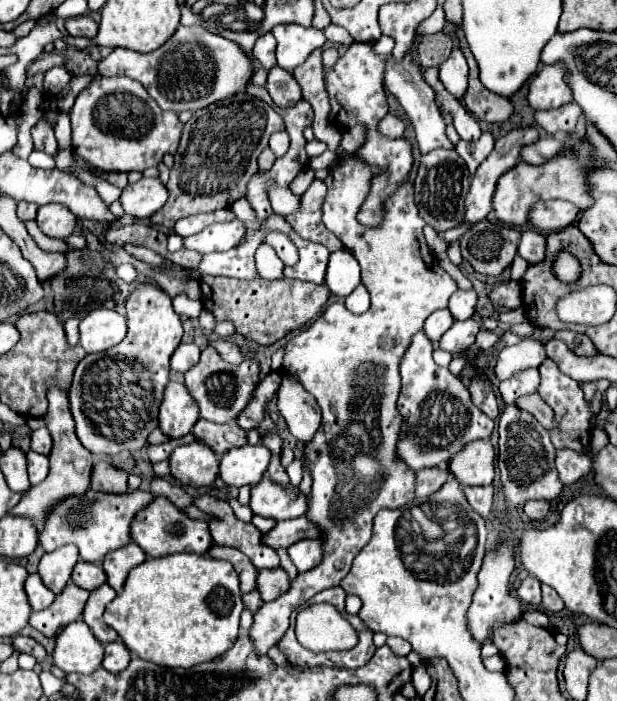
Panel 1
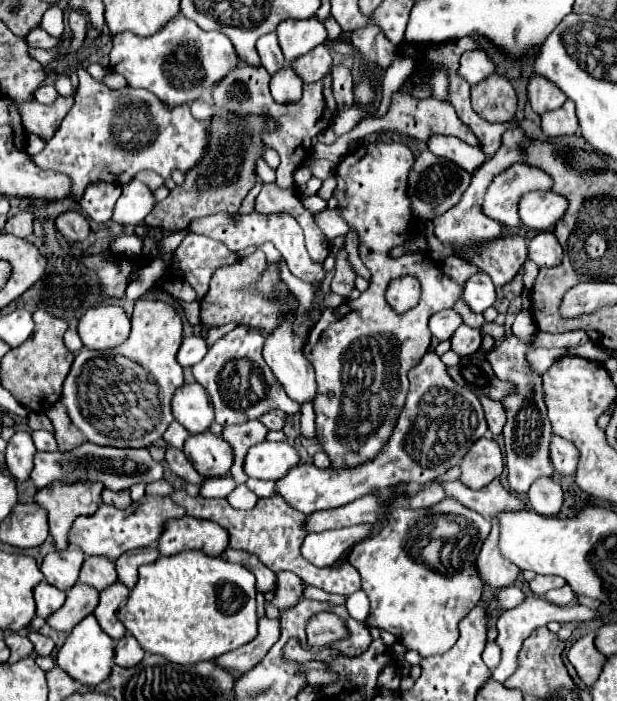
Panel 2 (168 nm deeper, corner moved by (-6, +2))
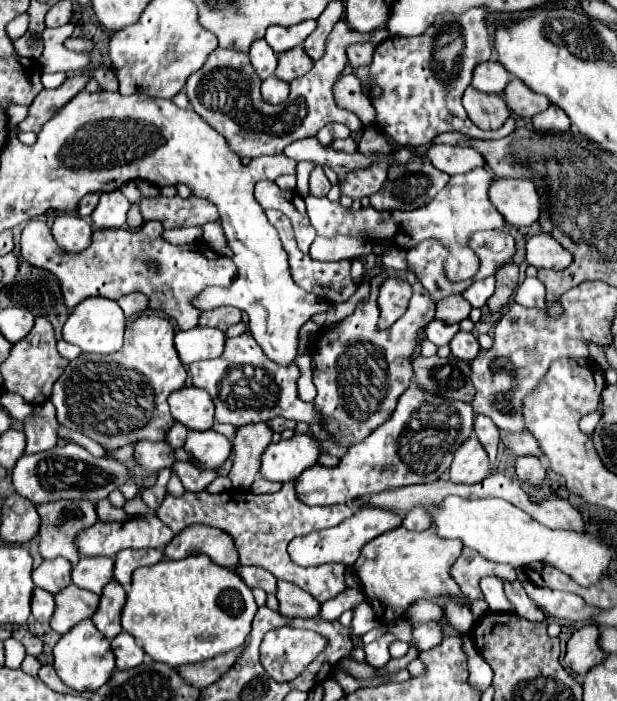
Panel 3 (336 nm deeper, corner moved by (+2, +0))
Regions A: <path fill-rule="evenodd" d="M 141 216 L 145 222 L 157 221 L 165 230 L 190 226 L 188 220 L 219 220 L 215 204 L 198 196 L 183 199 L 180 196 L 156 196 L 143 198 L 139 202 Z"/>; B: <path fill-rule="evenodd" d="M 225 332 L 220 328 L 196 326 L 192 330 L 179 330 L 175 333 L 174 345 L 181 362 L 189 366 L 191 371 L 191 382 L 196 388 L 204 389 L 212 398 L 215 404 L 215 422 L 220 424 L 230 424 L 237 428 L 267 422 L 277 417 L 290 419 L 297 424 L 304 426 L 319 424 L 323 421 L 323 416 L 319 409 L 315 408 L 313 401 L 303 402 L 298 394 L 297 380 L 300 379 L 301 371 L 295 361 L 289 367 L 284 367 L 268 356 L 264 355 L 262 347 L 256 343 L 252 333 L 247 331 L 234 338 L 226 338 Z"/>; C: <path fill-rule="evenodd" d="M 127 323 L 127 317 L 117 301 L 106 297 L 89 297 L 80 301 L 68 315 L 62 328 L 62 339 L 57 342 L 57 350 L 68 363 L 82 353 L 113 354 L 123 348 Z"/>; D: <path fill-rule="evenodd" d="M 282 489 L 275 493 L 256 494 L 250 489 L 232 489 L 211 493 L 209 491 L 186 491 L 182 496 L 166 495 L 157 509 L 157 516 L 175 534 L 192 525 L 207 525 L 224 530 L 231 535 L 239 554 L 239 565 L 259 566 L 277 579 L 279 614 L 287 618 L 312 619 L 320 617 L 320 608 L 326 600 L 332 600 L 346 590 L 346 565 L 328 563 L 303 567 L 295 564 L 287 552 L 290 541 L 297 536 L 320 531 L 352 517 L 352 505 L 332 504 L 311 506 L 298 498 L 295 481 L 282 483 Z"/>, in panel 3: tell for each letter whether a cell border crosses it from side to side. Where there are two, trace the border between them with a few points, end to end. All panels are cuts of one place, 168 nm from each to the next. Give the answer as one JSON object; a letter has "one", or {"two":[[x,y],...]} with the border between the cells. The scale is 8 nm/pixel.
{"A":"one","B":{"two":[[227,338],[224,342],[224,349],[219,356],[194,361],[188,365]]},"C":{"two":[[62,339],[74,344],[83,352]]},"D":{"two":[[277,579],[294,583],[307,591],[320,604]]}}

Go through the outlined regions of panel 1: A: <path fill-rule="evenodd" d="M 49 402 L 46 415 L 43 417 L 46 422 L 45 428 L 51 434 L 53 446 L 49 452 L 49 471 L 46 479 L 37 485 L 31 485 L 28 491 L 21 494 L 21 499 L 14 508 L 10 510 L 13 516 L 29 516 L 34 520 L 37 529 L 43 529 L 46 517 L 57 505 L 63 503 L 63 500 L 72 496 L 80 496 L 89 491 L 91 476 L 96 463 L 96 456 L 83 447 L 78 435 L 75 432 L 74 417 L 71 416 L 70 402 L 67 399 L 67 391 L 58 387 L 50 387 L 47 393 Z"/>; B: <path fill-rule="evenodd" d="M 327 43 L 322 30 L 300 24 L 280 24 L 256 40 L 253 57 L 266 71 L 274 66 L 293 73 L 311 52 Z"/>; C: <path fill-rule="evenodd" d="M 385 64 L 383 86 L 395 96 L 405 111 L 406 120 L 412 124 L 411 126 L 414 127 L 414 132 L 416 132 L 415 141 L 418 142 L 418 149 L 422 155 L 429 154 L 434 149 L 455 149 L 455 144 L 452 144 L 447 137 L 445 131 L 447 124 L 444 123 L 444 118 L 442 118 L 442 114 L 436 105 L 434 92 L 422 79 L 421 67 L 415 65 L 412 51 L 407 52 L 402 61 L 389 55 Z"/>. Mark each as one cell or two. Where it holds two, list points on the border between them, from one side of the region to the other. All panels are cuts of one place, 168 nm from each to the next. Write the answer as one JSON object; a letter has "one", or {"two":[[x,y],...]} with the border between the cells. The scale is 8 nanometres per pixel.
{"A":"one","B":{"two":[[271,32],[276,43],[274,53],[277,64]]},"C":"one"}

